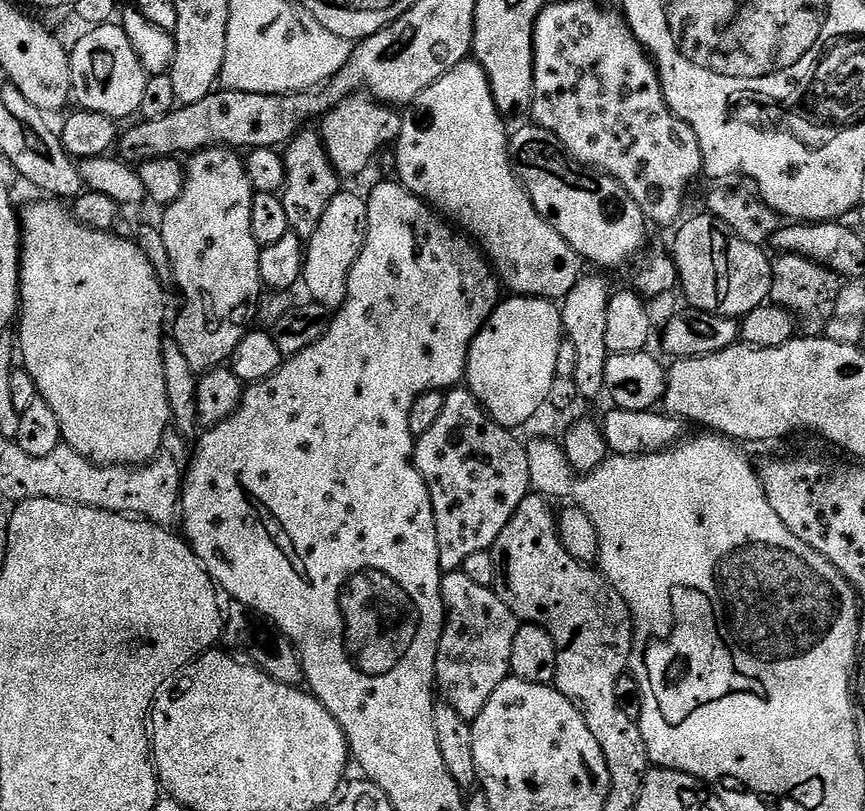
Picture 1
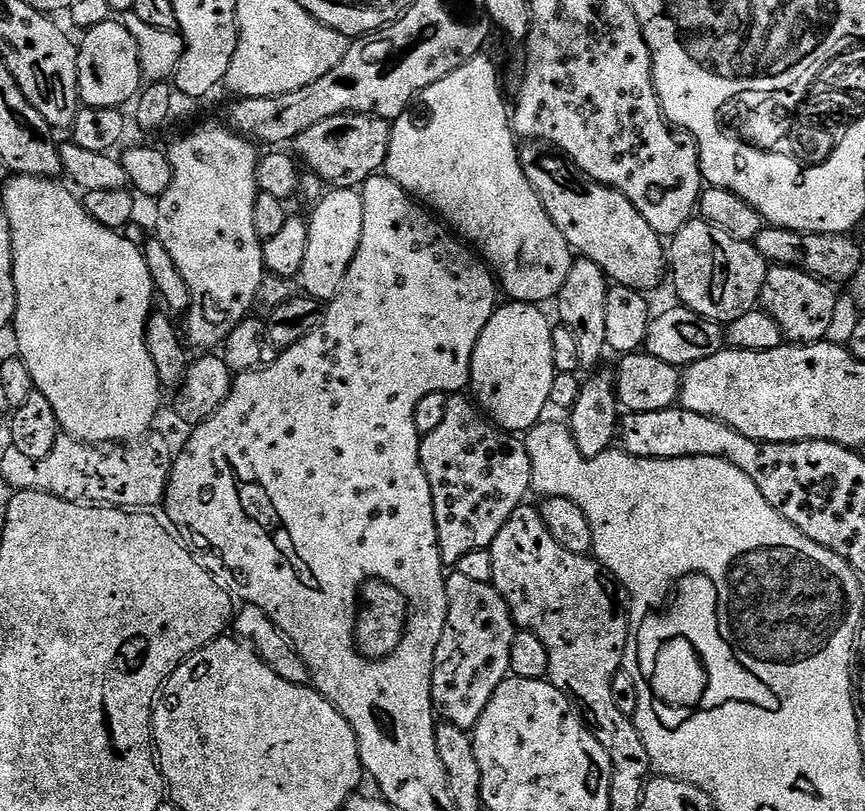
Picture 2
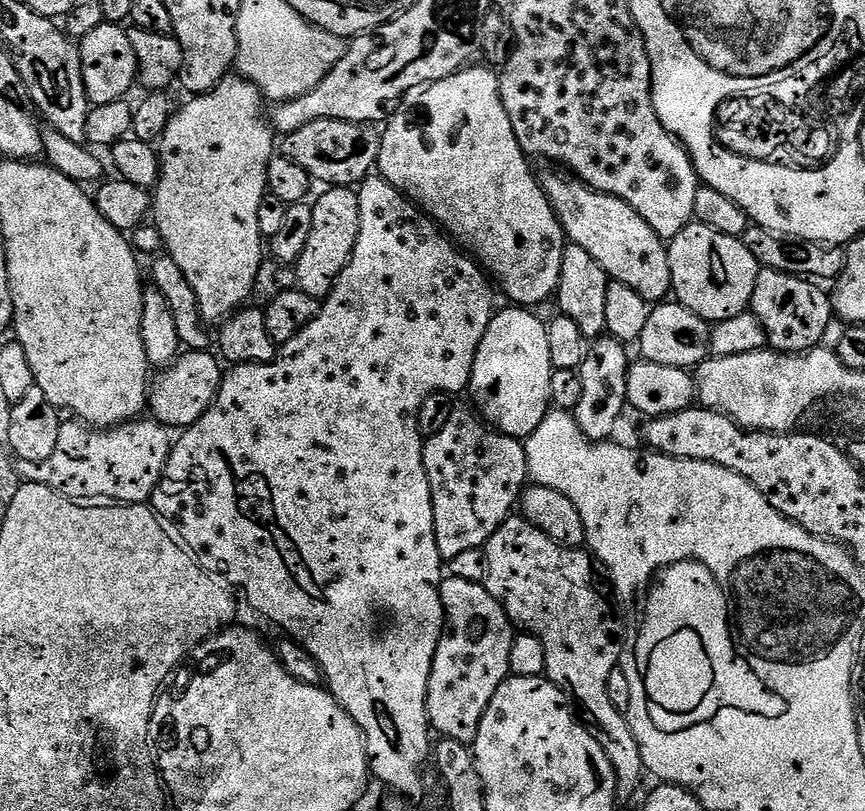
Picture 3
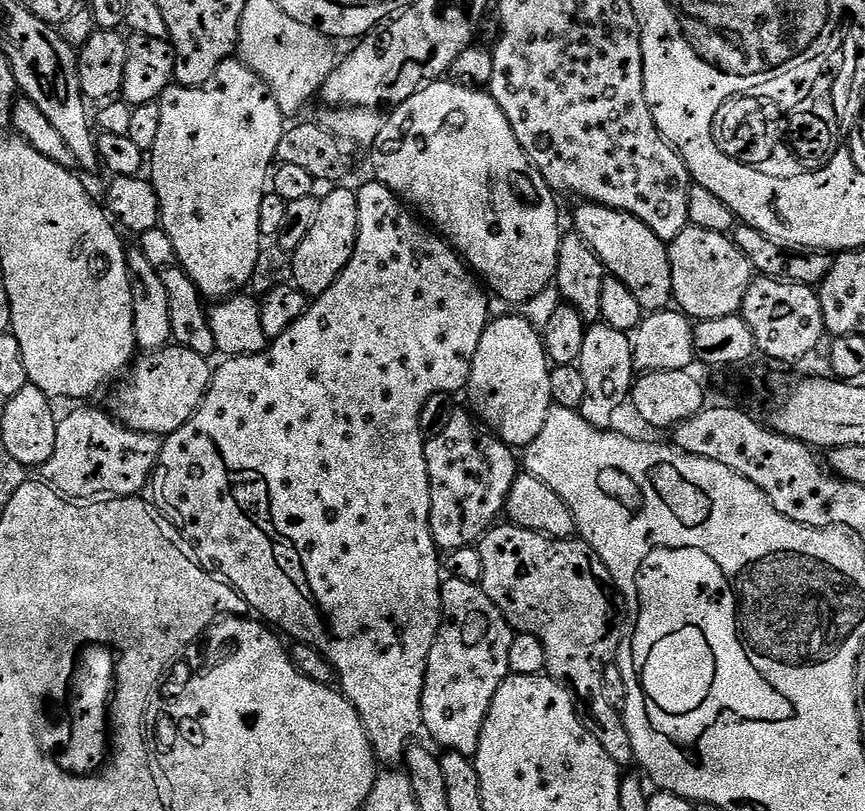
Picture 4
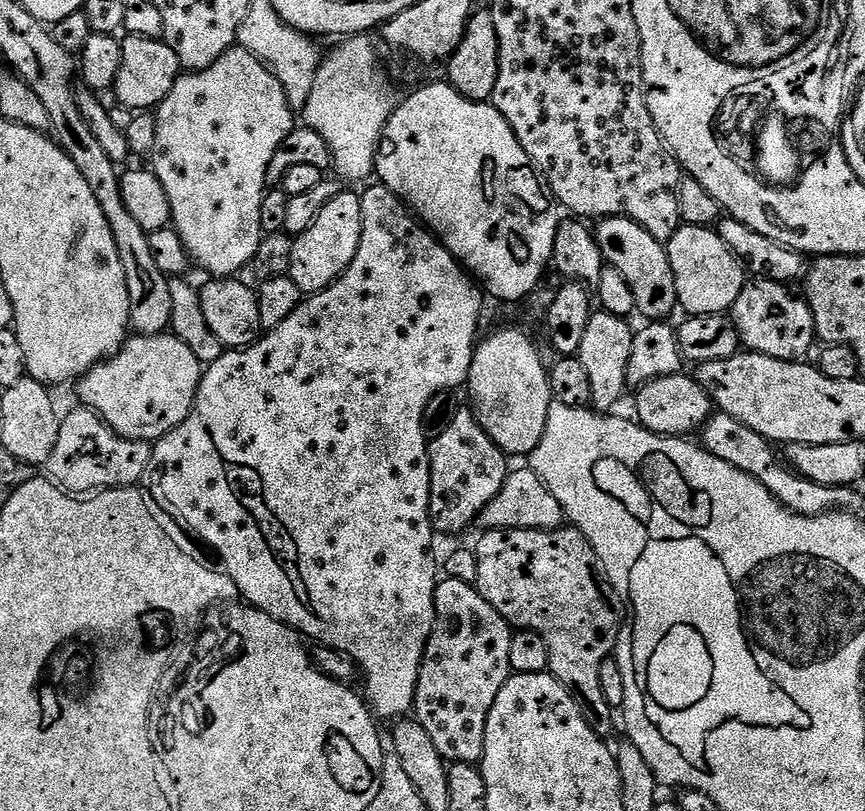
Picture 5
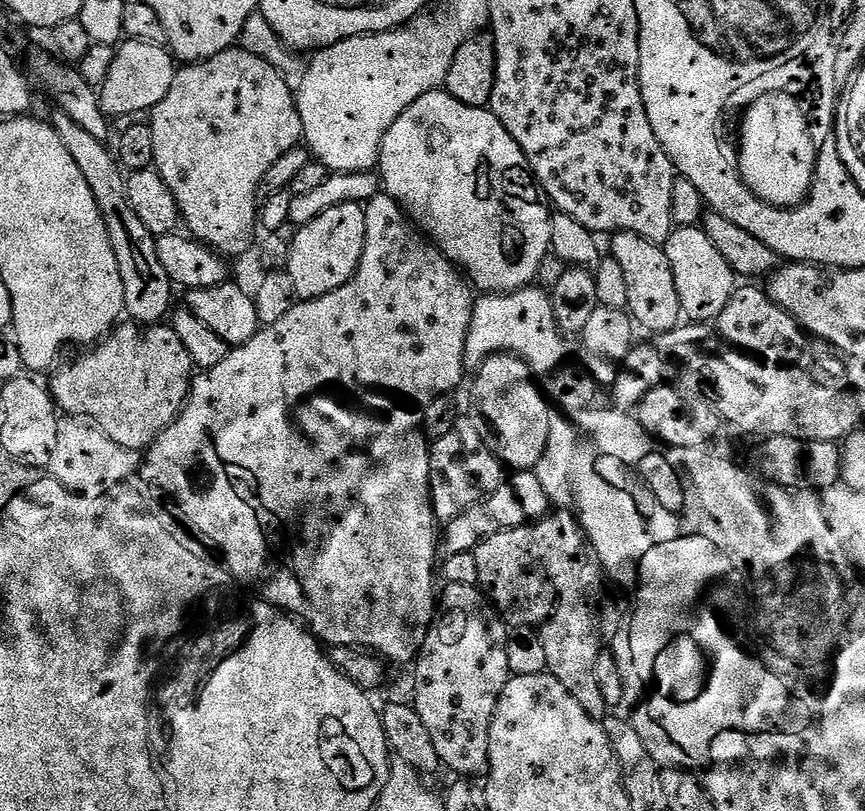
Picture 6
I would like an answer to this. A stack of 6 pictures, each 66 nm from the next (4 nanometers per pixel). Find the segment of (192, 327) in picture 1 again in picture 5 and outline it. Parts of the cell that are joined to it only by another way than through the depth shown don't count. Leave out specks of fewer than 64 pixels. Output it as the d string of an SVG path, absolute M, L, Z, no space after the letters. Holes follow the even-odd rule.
M233 46L230 50L226 50L226 54L222 54L222 58L218 58L218 62L214 62L214 66L201 72L185 71L181 74L174 82L170 94L166 94L166 98L155 109L154 115L158 126L158 142L155 152L150 157L150 163L153 164L151 167L158 182L162 182L162 190L166 190L166 198L170 198L171 227L179 234L180 240L184 243L184 251L188 253L195 267L197 264L198 267L205 268L209 272L207 275L212 278L235 277L244 267L247 269L258 254L262 239L262 202L267 185L267 170L274 159L274 154L278 154L278 150L286 142L294 127L292 121L294 110L286 98L286 90L270 69L258 57L250 54L250 50Z

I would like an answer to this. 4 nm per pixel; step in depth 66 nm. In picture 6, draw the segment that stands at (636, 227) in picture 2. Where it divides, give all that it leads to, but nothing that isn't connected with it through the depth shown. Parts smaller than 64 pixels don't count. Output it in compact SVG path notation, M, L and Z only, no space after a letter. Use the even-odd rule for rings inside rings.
M618 232L611 237L611 259L622 266L622 274L628 287L628 306L633 321L651 334L669 332L682 323L678 302L678 286L674 286L674 270L670 270L670 258L666 258L663 247L633 232Z

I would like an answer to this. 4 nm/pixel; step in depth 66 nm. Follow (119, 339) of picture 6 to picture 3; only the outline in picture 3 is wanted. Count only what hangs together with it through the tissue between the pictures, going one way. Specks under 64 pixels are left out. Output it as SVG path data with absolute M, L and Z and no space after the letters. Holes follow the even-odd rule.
M185 351L150 384L150 412L169 430L189 428L214 402L222 379L221 361L211 351ZM216 360L217 361L216 361ZM220 363L220 364L219 364Z

